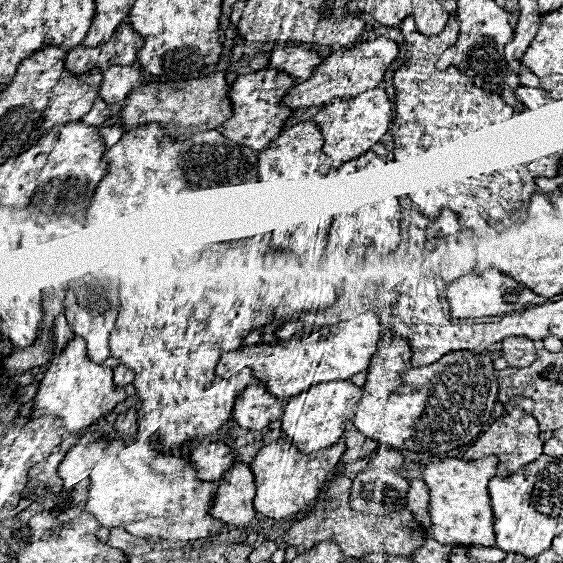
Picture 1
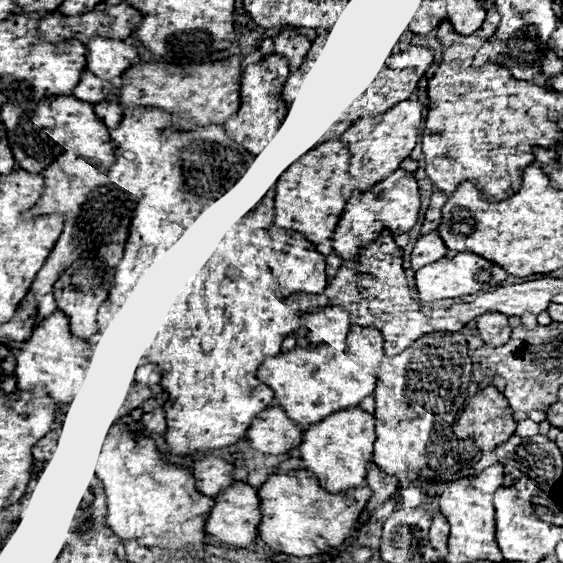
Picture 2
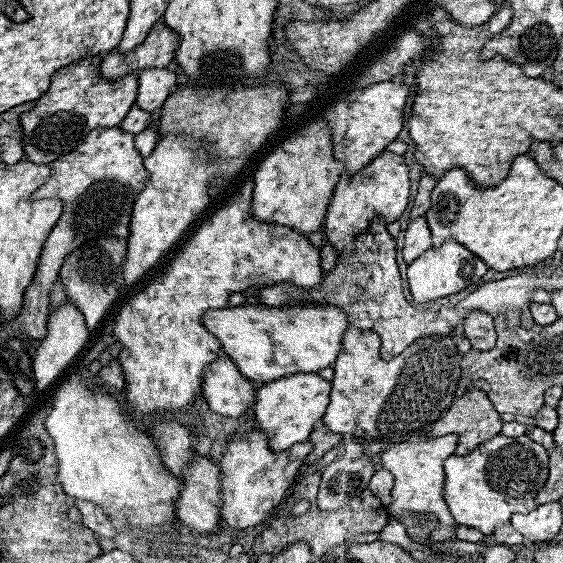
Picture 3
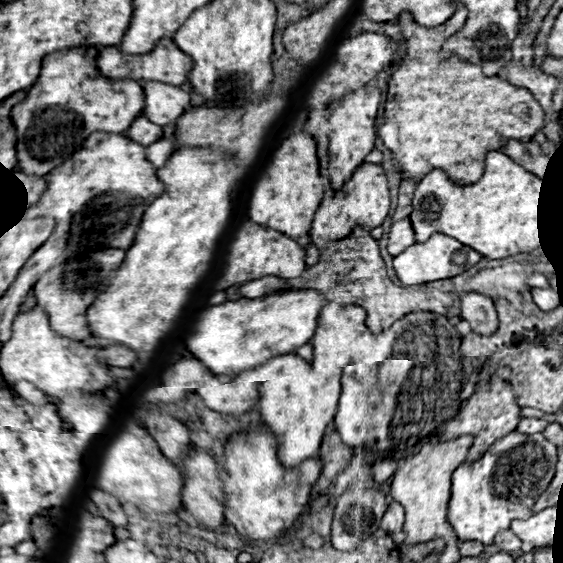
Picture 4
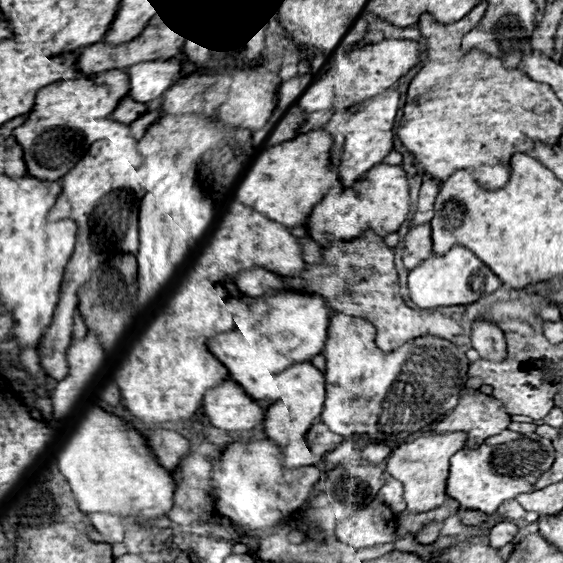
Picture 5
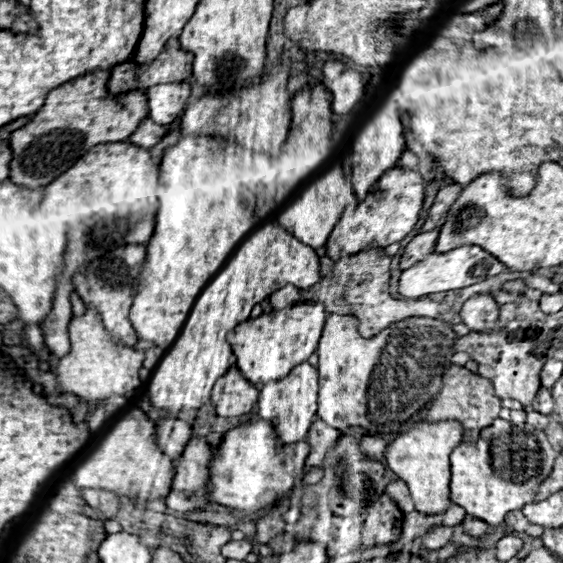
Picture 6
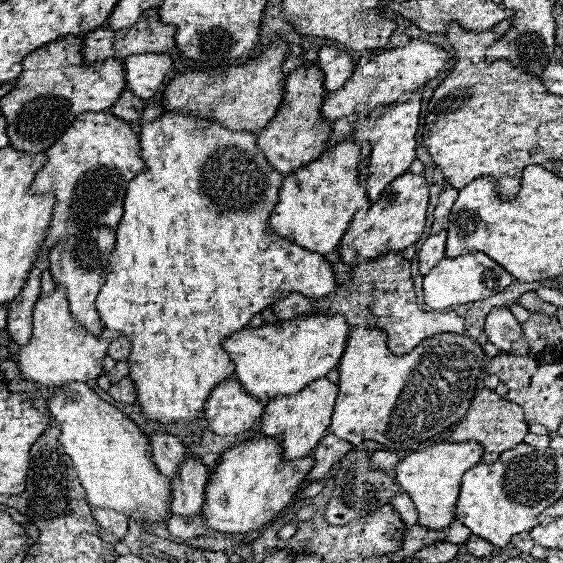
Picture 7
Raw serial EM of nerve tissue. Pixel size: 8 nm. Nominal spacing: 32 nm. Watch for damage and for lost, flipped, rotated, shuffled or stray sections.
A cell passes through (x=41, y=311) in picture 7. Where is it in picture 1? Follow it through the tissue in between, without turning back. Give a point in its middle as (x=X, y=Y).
(x=86, y=394)

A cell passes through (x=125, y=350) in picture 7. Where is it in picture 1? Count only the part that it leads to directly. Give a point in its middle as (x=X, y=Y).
(x=122, y=375)

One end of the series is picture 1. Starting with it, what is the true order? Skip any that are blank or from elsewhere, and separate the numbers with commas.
1, 2, 3, 4, 5, 6, 7

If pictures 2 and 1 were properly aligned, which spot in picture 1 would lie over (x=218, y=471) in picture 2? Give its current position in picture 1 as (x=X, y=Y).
(x=213, y=454)

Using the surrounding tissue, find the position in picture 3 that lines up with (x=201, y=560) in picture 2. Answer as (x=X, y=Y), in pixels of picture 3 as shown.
(x=173, y=548)

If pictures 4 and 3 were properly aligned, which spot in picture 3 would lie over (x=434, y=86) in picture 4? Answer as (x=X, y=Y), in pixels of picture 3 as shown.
(x=471, y=85)

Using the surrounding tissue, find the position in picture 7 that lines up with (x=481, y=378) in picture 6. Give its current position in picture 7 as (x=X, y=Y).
(x=510, y=403)

